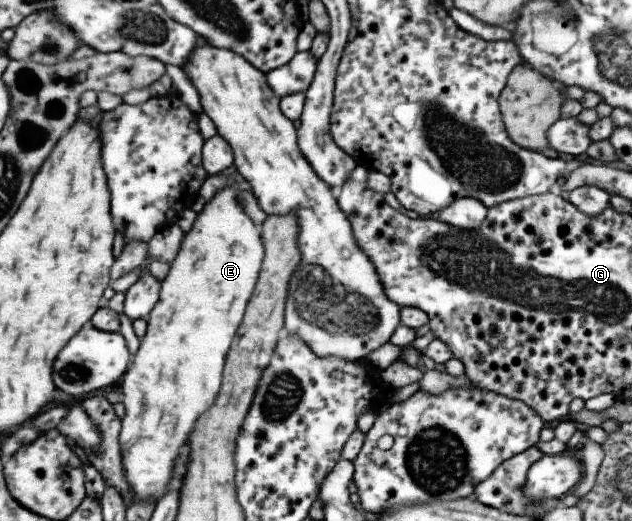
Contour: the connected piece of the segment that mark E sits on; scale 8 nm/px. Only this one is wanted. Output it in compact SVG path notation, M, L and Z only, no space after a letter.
M234 187L220 189L214 199L205 203L191 230L182 238L179 252L161 283L160 302L148 318L148 333L140 339L141 346L120 385L125 407L120 437L122 465L137 501L149 498L157 502L166 495L178 455L190 451L186 443L198 425L196 421L214 405L222 389L226 355L257 290L265 259L263 225L256 225L248 217L238 201L238 192Z

